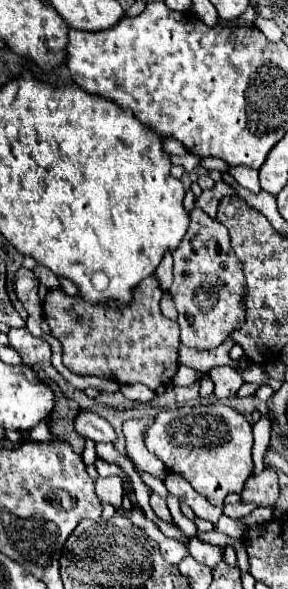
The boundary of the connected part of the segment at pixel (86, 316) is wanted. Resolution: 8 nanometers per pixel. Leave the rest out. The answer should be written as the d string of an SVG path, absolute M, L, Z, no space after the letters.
M146 277L136 289L134 289L134 301L130 305L120 303L98 303L92 305L84 301L80 295L70 297L62 289L48 291L46 303L42 307L44 319L50 325L50 333L62 343L62 363L66 369L70 369L76 375L96 375L110 381L116 381L120 385L132 385L142 383L152 391L158 391L166 387L176 369L178 369L178 345L180 345L180 329L176 321L170 321L160 313L160 297L162 289L158 287L156 277Z

